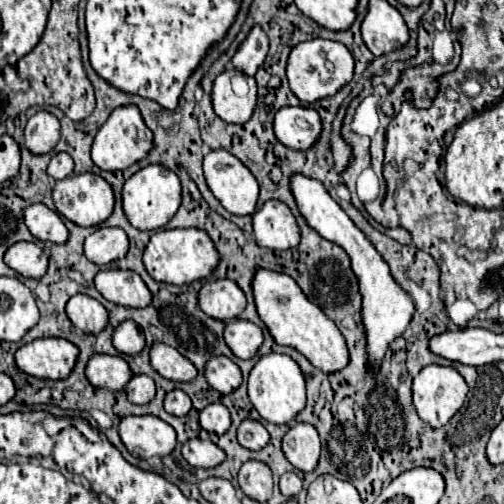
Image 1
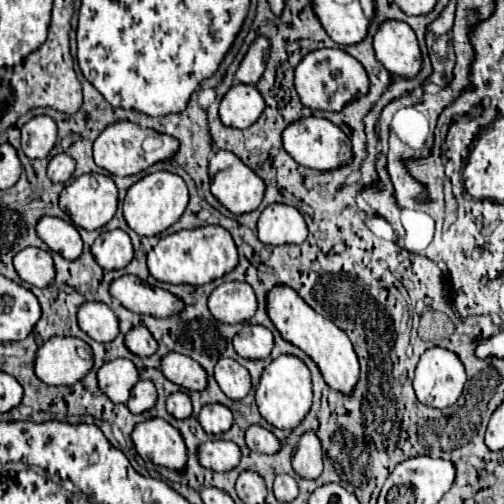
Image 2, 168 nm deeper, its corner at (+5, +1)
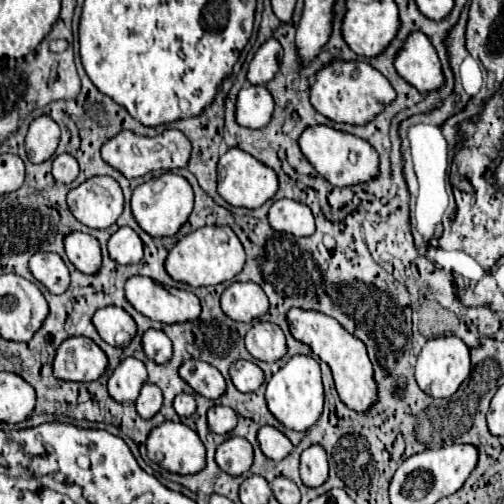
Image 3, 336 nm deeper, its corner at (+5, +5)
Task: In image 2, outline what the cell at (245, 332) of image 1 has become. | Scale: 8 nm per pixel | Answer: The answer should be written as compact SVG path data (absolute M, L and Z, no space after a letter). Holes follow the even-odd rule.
M246 323L234 337L234 349L244 359L264 359L274 347L272 333L262 325Z

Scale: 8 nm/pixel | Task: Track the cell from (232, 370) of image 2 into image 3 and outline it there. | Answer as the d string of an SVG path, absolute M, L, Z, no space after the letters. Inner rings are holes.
M236 361L230 367L230 375L232 375L232 383L236 385L238 391L248 393L248 391L256 391L262 383L264 383L264 373L262 369L252 363L252 361Z

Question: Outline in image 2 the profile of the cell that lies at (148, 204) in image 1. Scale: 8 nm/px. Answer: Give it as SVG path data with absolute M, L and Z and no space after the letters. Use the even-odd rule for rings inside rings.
M156 171L156 173L144 175L128 189L122 211L130 229L134 229L138 235L150 237L166 231L172 223L176 223L178 217L184 213L186 205L188 205L188 189L184 179L170 171Z

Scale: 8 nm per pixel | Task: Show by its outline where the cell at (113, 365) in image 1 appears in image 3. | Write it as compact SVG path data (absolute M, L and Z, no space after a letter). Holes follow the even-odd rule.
M124 359L108 381L108 391L118 403L134 403L146 383L146 367L138 359Z

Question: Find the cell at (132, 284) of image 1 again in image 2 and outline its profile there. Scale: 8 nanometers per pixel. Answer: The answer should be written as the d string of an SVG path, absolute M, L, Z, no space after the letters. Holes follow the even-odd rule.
M122 275L110 283L110 295L126 309L140 315L168 317L184 309L184 303L160 287L152 287L136 275Z

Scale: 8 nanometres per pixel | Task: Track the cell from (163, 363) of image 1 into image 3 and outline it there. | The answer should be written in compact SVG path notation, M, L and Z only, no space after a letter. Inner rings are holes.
M190 359L180 367L180 377L200 395L206 399L218 399L226 393L226 379L224 375L212 367L210 363Z

